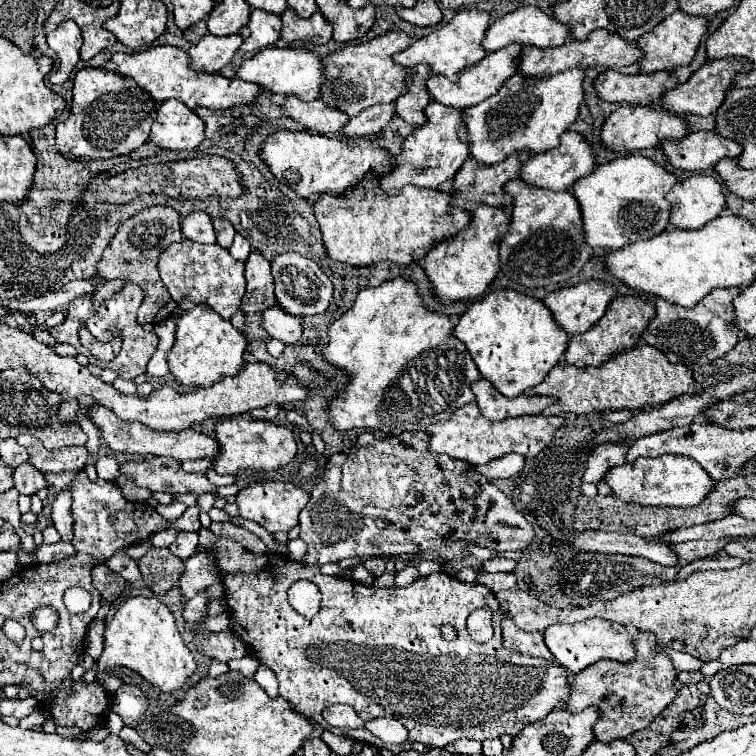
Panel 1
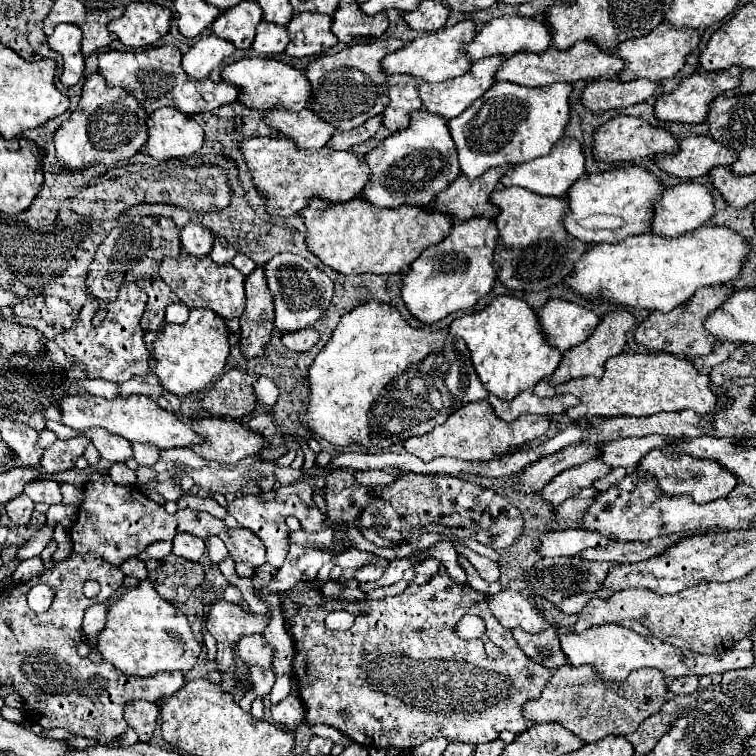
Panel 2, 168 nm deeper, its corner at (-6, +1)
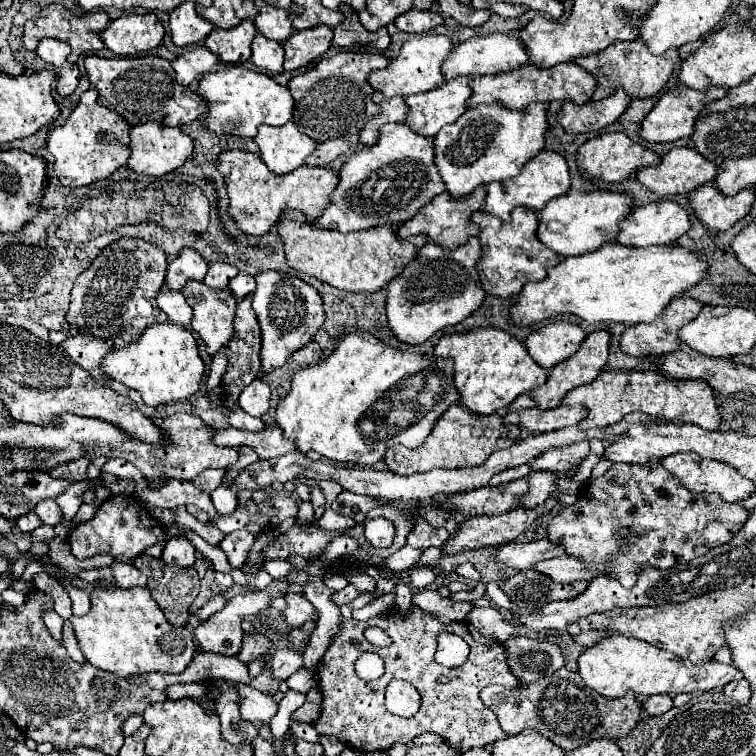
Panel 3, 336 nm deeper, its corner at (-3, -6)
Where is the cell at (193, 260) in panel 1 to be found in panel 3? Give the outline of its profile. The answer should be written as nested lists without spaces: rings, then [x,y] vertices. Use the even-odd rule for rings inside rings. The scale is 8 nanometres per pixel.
[[[191,279],[181,291],[193,309],[193,331],[205,341],[207,351],[215,355],[233,335],[233,313],[237,299],[229,289],[211,291],[203,281]]]

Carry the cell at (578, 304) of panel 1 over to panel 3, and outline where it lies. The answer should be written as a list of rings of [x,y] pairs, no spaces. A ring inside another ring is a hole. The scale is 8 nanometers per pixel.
[[[553,321],[537,331],[531,331],[525,339],[525,347],[541,367],[551,369],[571,357],[585,337],[587,333],[579,325]]]

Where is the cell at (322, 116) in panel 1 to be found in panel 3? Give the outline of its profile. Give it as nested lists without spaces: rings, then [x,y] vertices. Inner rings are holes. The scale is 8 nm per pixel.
[[[295,121],[281,127],[259,125],[255,141],[259,145],[261,159],[277,175],[297,169],[317,147],[317,141],[301,133]]]

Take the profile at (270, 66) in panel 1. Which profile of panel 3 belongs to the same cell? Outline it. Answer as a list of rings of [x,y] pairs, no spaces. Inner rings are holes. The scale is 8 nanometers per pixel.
[[[229,67],[203,75],[197,93],[203,95],[203,99],[207,99],[211,105],[205,125],[223,135],[255,137],[257,125],[285,125],[293,115],[293,97],[285,85],[275,83],[275,79],[265,73],[243,67]]]

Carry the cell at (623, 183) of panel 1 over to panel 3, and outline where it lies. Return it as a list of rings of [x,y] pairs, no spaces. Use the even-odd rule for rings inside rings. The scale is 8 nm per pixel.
[[[567,191],[565,195],[553,199],[547,203],[543,211],[539,211],[539,229],[537,237],[541,243],[545,243],[551,251],[559,253],[561,257],[575,257],[575,255],[585,255],[595,249],[599,249],[603,243],[617,241],[619,235],[619,223],[635,209],[635,199],[627,191]]]

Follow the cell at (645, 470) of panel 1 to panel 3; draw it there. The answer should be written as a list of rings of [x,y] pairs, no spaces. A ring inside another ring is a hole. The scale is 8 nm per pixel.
[[[675,453],[669,455],[667,459],[663,459],[661,463],[667,471],[671,471],[671,475],[675,475],[691,493],[703,493],[703,491],[713,491],[717,495],[721,495],[723,501],[743,501],[747,499],[753,491],[755,491],[755,483],[751,483],[751,479],[739,475],[735,469],[731,469],[727,463],[721,461],[713,461],[713,459],[703,459],[701,455],[695,453]]]

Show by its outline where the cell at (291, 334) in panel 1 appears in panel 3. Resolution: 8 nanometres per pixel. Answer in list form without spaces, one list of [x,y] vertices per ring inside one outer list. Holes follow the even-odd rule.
[[[315,341],[303,345],[299,351],[295,351],[295,355],[291,355],[291,359],[293,359],[295,363],[299,363],[301,367],[307,367],[307,365],[319,363],[321,357],[323,357],[323,355],[321,355],[321,349],[319,349],[319,345],[317,345]]]

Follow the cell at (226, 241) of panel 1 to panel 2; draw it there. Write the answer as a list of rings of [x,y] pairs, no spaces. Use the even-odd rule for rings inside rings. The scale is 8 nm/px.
[[[222,238],[214,240],[214,248],[210,252],[210,258],[216,264],[230,264],[234,256],[236,256],[236,250],[232,244],[228,244],[228,240],[222,240]]]

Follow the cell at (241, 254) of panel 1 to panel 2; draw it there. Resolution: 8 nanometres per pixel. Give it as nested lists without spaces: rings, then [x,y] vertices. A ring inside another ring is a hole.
[[[236,254],[236,258],[232,260],[232,266],[234,266],[236,270],[240,270],[244,276],[248,276],[248,274],[256,268],[256,264],[254,264],[248,256],[244,256],[244,254]]]

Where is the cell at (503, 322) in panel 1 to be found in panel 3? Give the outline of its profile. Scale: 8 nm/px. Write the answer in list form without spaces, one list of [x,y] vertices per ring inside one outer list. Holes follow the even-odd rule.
[[[473,327],[463,333],[451,333],[439,339],[435,345],[437,357],[453,357],[455,361],[455,387],[461,395],[461,401],[467,409],[491,415],[499,409],[505,409],[515,401],[519,395],[533,391],[535,387],[543,385],[549,371],[537,365],[527,347],[499,327]]]

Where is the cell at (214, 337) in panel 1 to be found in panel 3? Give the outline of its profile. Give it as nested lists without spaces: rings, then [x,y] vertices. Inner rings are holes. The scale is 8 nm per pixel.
[[[155,323],[147,327],[139,341],[123,345],[117,351],[109,353],[107,359],[103,359],[101,367],[115,381],[121,381],[129,389],[139,391],[143,401],[151,407],[193,397],[199,391],[201,379],[205,375],[205,365],[199,355],[195,335],[175,323]]]

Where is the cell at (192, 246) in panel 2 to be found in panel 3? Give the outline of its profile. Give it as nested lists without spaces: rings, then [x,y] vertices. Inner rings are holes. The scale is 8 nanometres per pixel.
[[[185,247],[171,263],[167,269],[167,287],[173,291],[181,291],[187,279],[203,279],[207,273],[207,263],[201,259],[195,249]]]

